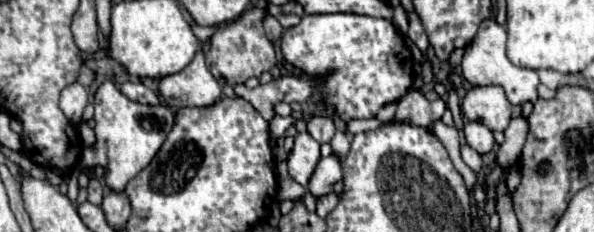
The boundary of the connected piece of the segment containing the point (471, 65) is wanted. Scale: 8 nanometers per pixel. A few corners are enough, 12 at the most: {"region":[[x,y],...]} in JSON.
{"region":[[486,19],[462,57],[470,85],[536,101],[538,71],[506,55],[506,27]]}

